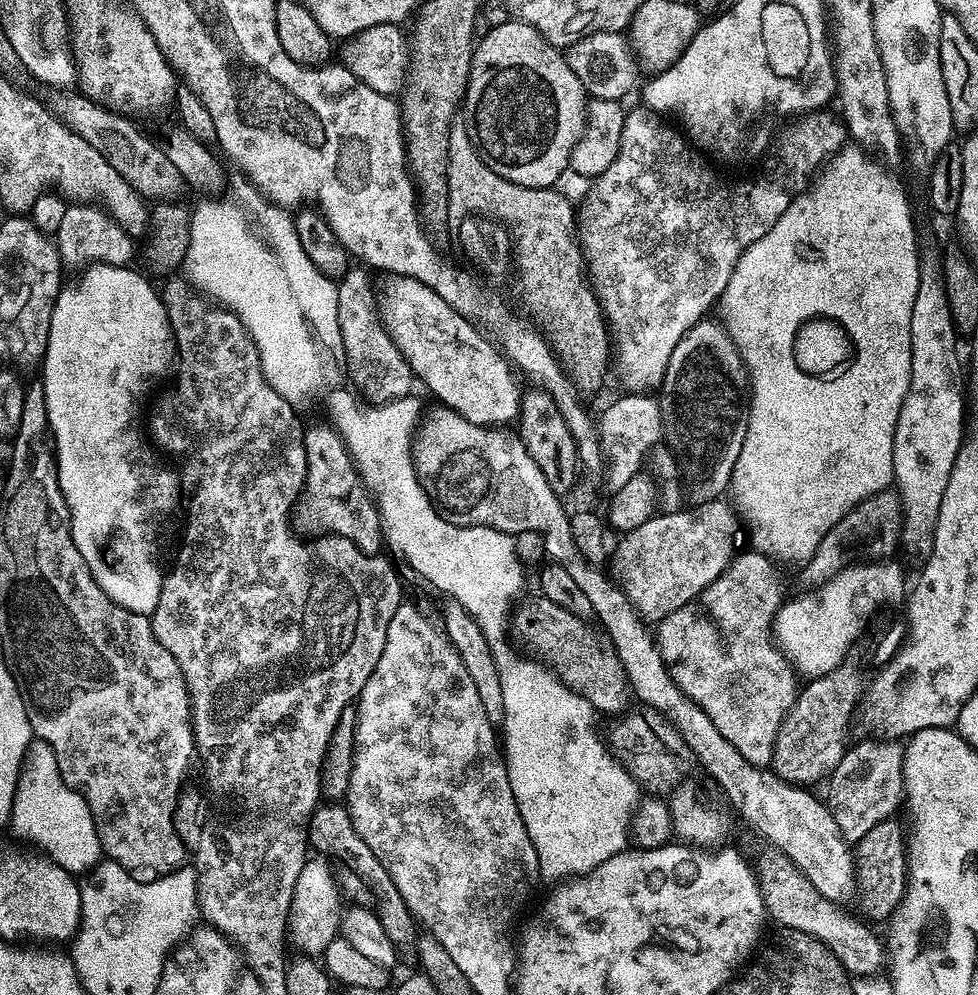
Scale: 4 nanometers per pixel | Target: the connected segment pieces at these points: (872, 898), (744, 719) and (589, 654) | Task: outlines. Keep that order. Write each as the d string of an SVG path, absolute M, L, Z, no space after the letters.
M884 821L874 826L869 833L864 834L863 838L858 840L854 846L854 884L858 886L858 906L862 913L860 913L867 921L873 922L872 920L881 920L881 922L887 921L892 913L895 912L897 905L900 904L900 900L904 894L904 888L907 884L907 845L906 838L904 835L903 827L896 824L897 821Z
M747 550L748 552L742 554L737 553L727 568L719 574L718 578L714 579L708 587L706 587L698 596L695 596L685 606L679 607L678 610L674 610L666 618L660 620L657 623L656 633L654 636L654 642L662 654L663 662L667 667L667 672L671 676L671 680L678 685L687 697L692 701L714 722L714 726L718 727L719 733L732 746L734 746L740 754L752 765L758 765L760 767L767 767L772 760L774 742L777 740L777 732L781 728L781 722L783 722L786 713L792 708L793 703L796 700L796 693L798 691L797 673L792 668L791 664L785 659L782 651L775 644L774 637L771 632L772 623L775 620L776 612L783 603L784 597L780 590L780 584L778 578L774 572L775 565L773 561L768 557L762 555L755 550Z
M536 594L533 600L528 600L520 609L515 609L510 620L510 628L520 635L520 640L528 644L527 655L535 658L544 667L549 668L554 675L560 677L560 681L571 688L572 691L586 698L599 713L616 712L619 713L624 703L630 700L630 689L628 686L628 675L624 673L624 667L620 659L616 657L616 650L607 639L602 638L588 625L589 621L582 616L576 616L570 610L558 606L552 600L547 600L543 594Z

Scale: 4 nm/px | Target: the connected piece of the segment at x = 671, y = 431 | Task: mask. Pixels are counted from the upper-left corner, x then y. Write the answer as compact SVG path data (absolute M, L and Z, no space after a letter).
M712 318L700 320L684 335L682 342L674 346L674 354L670 354L670 362L666 366L664 383L658 389L658 403L664 419L663 439L678 461L687 499L701 506L721 499L729 491L734 466L742 454L750 407L748 367L742 362L723 324Z

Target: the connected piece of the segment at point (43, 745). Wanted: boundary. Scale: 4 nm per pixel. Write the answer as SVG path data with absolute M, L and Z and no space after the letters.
M33 738L23 756L10 826L36 842L45 855L73 874L85 873L102 858L100 840L86 802L72 790L58 770L53 750L45 740Z

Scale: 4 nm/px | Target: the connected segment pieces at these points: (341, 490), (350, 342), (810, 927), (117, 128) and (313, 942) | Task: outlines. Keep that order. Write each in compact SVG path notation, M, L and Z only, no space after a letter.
M331 426L323 427L309 427L304 433L308 469L304 479L304 491L294 505L294 515L290 523L301 537L319 538L330 535L350 538L350 542L354 542L358 550L375 556L381 551L380 543L384 544L386 540L380 511L365 488L356 470L356 463L352 461L352 456L336 429Z
M349 267L348 273L337 285L338 290L338 330L342 330L342 346L346 358L346 370L351 387L367 403L375 406L389 404L402 399L413 391L412 368L398 350L396 343L384 328L377 308L378 296L372 292L372 282L363 267Z
M767 846L754 859L754 871L756 881L760 887L762 894L762 902L764 903L765 913L769 917L772 916L781 925L784 930L793 930L796 932L806 932L817 939L822 939L836 953L841 964L844 965L844 971L856 977L859 972L868 972L868 968L875 968L879 973L881 968L876 965L878 958L886 958L886 948L880 940L871 932L869 925L863 919L851 916L848 912L843 912L841 905L834 900L828 900L824 895L816 889L814 882L810 882L810 878L800 869L796 863L787 856L780 848L775 846Z
M62 88L47 89L45 96L42 96L42 103L57 116L60 121L78 138L90 142L139 196L144 197L148 202L180 202L184 195L190 192L190 186L178 174L178 166L170 162L167 151L163 147L156 148L156 144L139 128L135 119L121 116L118 112L112 112L103 108L101 104L95 104L90 98L86 98L79 90L65 90Z
M310 858L304 863L302 874L298 874L298 882L294 882L294 894L288 910L287 943L291 947L293 944L300 951L297 953L308 958L323 957L326 946L337 939L340 925L342 897L336 888L333 869L330 866L328 868L322 860L325 859Z

